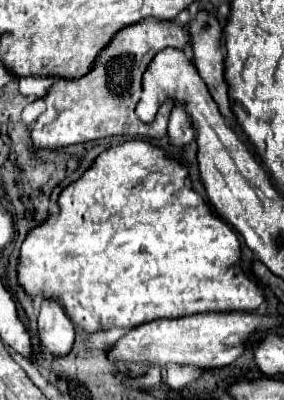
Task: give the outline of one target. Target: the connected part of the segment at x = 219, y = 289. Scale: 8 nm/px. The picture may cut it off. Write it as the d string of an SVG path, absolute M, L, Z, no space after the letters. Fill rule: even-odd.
M128 139L124 143L112 145L108 151L104 151L96 163L78 179L74 185L64 189L60 193L58 205L60 213L44 221L40 227L32 229L22 243L22 253L20 253L20 265L18 265L18 283L26 293L32 297L42 295L42 297L52 297L58 299L68 317L76 323L76 327L82 327L86 333L96 333L96 331L108 331L112 327L138 327L146 321L162 319L162 317L184 317L184 315L194 315L194 313L210 313L210 311L256 311L264 303L264 291L258 287L256 281L252 281L242 269L240 269L240 243L238 235L232 233L234 229L222 221L222 217L216 217L212 207L200 197L192 187L186 185L188 181L188 167L178 161L176 157L170 157L162 147L152 145L142 139Z

